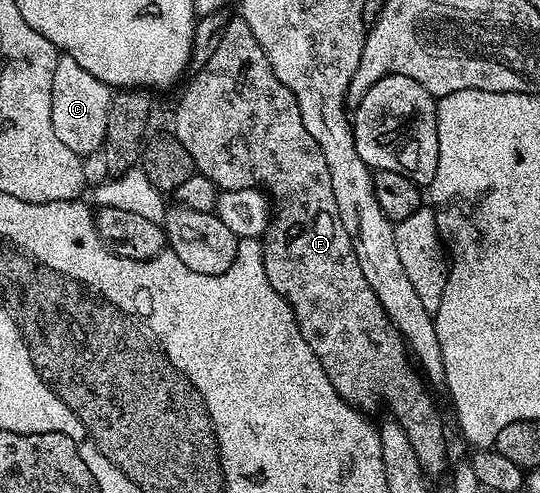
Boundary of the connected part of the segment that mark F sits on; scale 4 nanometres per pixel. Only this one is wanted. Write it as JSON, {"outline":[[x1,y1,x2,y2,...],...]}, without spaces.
{"outline":[[231,19,222,33,220,43,216,43,216,52,213,53,212,59,208,59,208,63,204,63,204,67,197,69,193,76,194,78,190,82,188,82,189,80,185,82,185,85,187,84,186,90,183,91,182,98,179,99,178,106,174,109,172,136,180,143,184,143,184,151,188,151,188,155,192,155,195,170,203,173,208,179,212,179,212,183,216,183,219,190,238,188,265,190,272,202,272,216,262,241,264,271,268,275,268,283,272,283,272,287,276,287,278,294,292,307,294,318,300,327,300,335,304,335,304,343,308,343,308,347,312,347,316,359,320,359,320,367,324,367,324,375,328,375,332,387,336,387,339,395,355,409,371,411,370,409,376,408,383,401,390,408,389,416,398,421,400,427,404,429,404,433,408,435,408,440,412,443,413,450,416,451,416,456,425,472,430,475,444,472,446,469,446,425,442,422,442,417,438,414,433,399,430,398,431,390,428,388,423,374,416,368,415,362,407,350,406,342,403,341,397,327,391,323,389,315,384,311,376,291,372,291,372,287,368,285,368,279,364,279,364,275,360,271,360,263,354,254,350,236,340,219,340,207,336,207,336,194,332,191,332,175,328,175,328,163,324,163,324,155,320,151,316,139,312,139,312,135,308,135,308,127,304,127,304,119,300,115,300,107,296,103,292,91,288,91,288,87,284,87,284,83,280,83,280,79,276,79,276,75,272,71,272,63,268,63,268,55,264,55,264,47,260,47,260,43,256,43,256,35,252,35,252,27,248,27,248,23,244,23,240,19]]}

